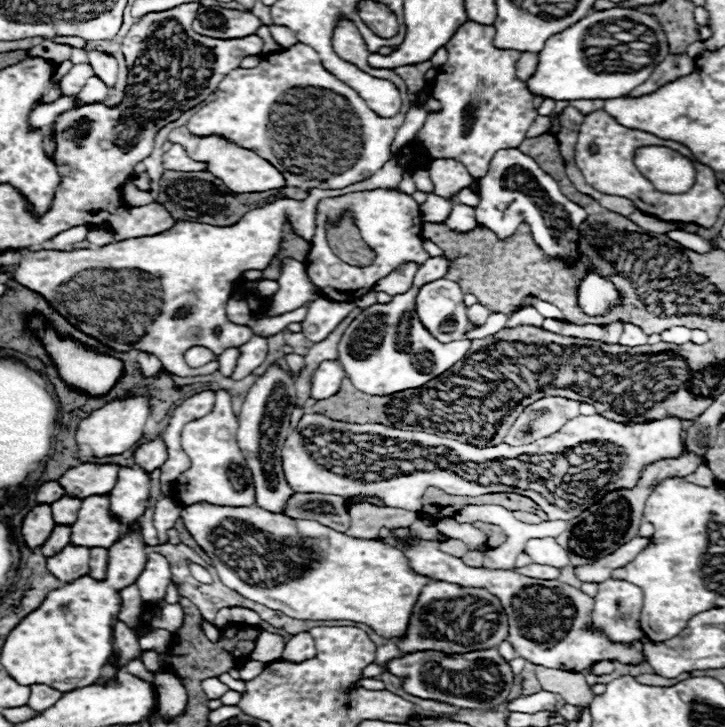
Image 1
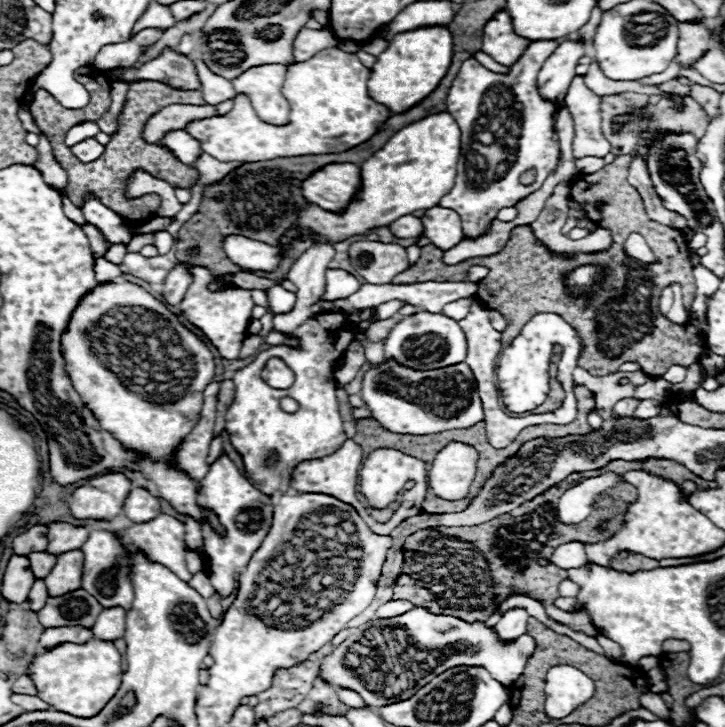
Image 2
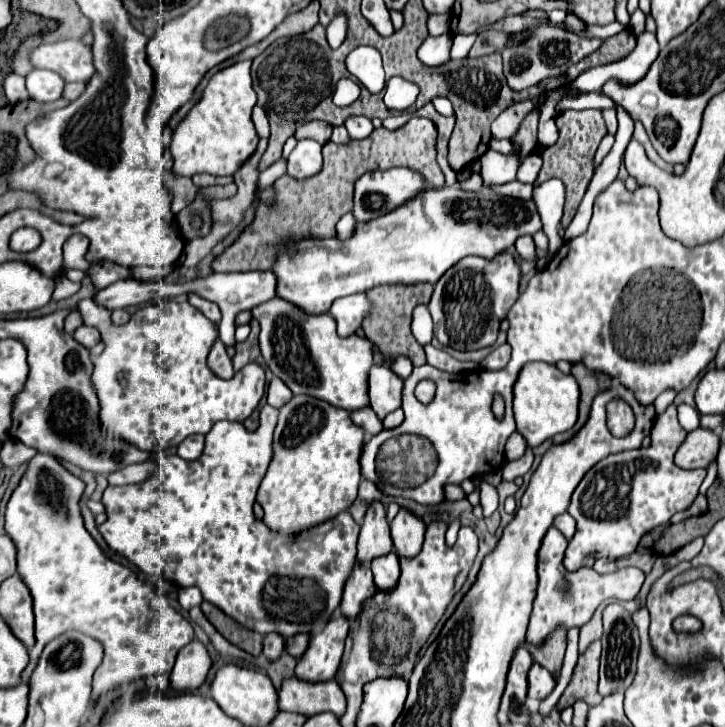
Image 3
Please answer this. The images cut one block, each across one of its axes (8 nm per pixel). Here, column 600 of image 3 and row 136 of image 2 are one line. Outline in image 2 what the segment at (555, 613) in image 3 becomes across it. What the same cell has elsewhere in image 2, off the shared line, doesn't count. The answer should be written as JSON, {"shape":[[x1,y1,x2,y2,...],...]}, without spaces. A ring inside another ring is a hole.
{"shape":[[584,76,572,80,566,94,566,106,574,118,574,156,606,156,610,144,600,130,600,98,586,88]]}

